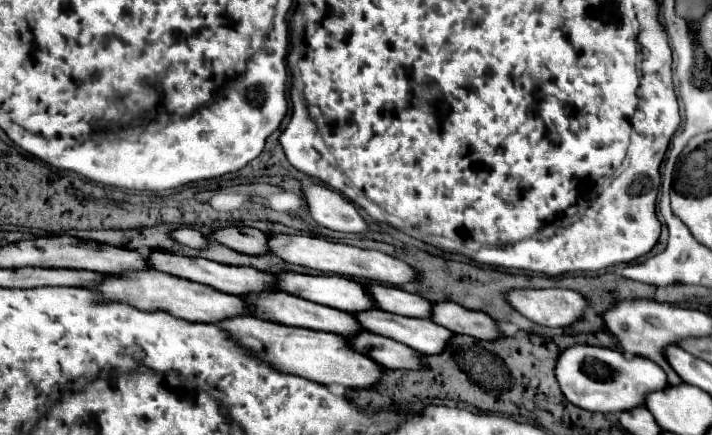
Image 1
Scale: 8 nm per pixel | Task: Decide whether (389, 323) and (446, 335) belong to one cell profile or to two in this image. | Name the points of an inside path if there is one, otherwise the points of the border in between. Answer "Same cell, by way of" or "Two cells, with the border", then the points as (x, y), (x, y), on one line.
Same cell, by way of (418, 336)

